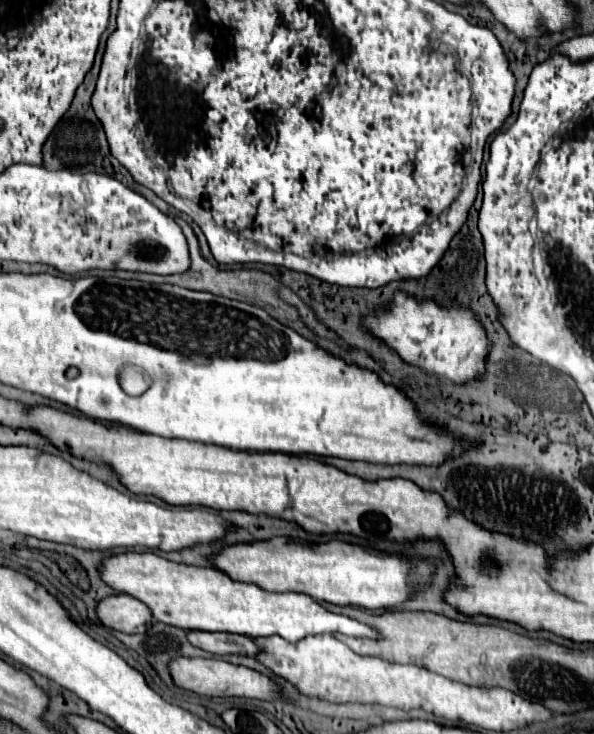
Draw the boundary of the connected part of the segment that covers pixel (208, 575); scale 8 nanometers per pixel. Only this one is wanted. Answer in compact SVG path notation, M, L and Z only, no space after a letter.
M120 553L106 557L98 565L100 579L118 593L140 599L156 621L180 629L228 631L256 637L280 635L298 643L306 635L342 633L348 637L378 637L376 631L350 617L336 615L320 607L312 597L302 593L266 593L256 585L232 581L226 573L210 567L182 565L162 559L154 553Z

